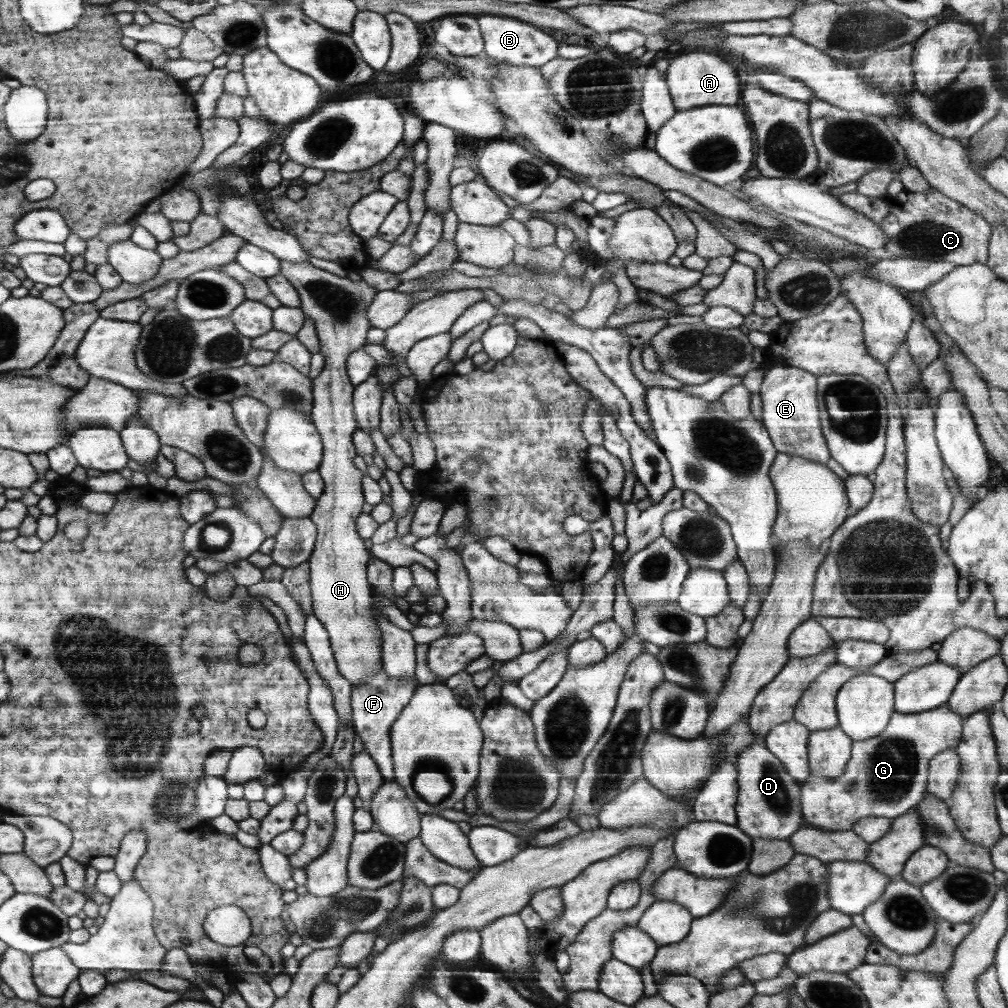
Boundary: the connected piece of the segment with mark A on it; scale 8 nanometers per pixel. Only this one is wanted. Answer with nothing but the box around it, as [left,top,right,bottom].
[666,52,740,110]

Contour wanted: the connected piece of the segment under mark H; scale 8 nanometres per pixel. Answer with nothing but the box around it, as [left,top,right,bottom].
[281,260,383,685]

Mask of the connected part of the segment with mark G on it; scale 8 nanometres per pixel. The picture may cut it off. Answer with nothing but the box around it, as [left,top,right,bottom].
[801,705,965,831]

